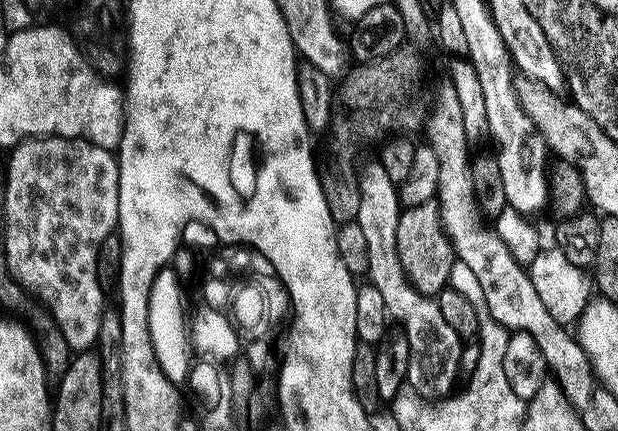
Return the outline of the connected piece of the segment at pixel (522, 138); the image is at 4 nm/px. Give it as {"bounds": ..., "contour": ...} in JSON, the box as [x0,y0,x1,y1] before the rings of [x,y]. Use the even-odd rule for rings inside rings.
{"bounds":[471,17,551,213],"contour":[[[489,17],[484,23],[478,23],[471,37],[472,52],[480,54],[476,66],[482,69],[481,76],[484,81],[483,114],[489,122],[489,131],[497,142],[496,157],[499,169],[503,173],[505,202],[514,211],[522,213],[537,211],[551,199],[551,183],[547,175],[545,179],[546,140],[535,130],[532,114],[528,110],[525,112],[525,107],[517,96],[517,87],[513,84],[515,64],[493,18]]]}

